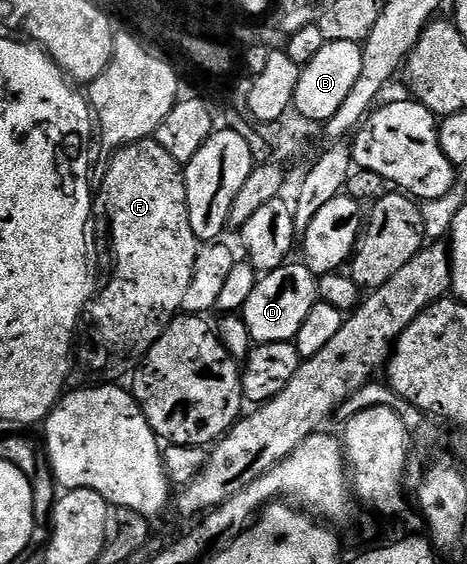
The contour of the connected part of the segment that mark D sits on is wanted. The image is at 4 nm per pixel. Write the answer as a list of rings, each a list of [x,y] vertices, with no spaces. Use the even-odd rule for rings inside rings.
[[[289,260],[274,270],[262,273],[251,296],[247,296],[243,317],[254,343],[293,342],[299,328],[303,328],[303,320],[307,320],[307,312],[311,312],[311,308],[319,301],[317,278],[308,266],[297,262]]]

